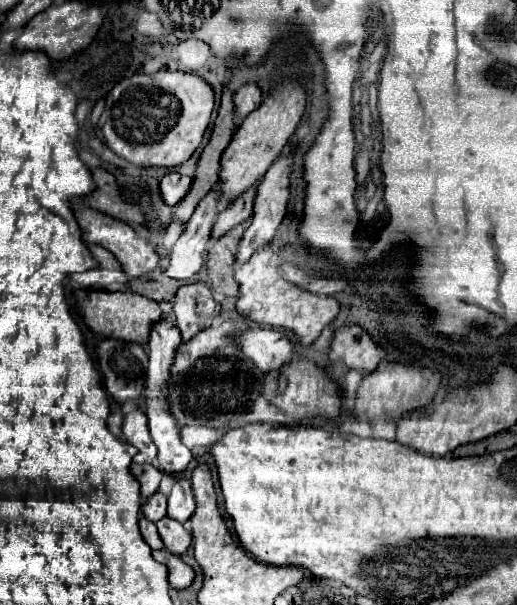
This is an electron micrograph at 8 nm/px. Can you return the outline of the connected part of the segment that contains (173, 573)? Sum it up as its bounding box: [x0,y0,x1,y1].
[153,549,195,589]

